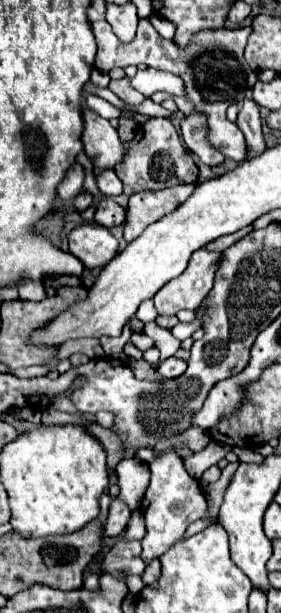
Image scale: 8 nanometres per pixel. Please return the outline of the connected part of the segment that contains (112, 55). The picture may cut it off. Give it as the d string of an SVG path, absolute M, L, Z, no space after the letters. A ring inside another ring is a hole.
M98 20L92 24L96 42L98 42L98 54L94 66L100 72L108 72L110 68L126 68L130 64L146 64L156 70L172 72L178 74L186 82L186 96L184 98L174 98L178 110L188 116L192 112L204 114L208 120L208 134L206 140L210 140L210 146L214 146L220 154L226 158L236 160L238 164L246 160L246 142L242 130L226 120L226 108L242 102L246 98L246 92L254 86L258 80L256 72L250 70L246 58L244 58L244 48L246 40L252 34L252 26L244 28L220 28L220 30L202 30L192 38L192 44L186 50L178 50L178 46L170 40L164 40L148 20L140 20L138 34L134 42L124 44L116 38L112 32L110 24L106 20Z

